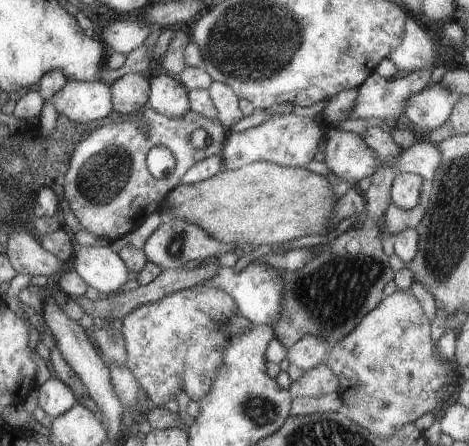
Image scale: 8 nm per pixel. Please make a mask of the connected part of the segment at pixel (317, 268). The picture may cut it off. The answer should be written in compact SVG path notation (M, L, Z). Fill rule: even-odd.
M396 157L382 161L373 173L365 198L365 214L359 225L352 226L334 240L324 245L316 245L320 251L316 259L304 265L298 271L281 271L283 273L283 310L278 323L273 327L276 337L289 350L296 342L307 335L326 338L330 346L344 339L356 329L375 307L384 299L382 289L395 278L390 268L388 256L382 249L380 225L383 215L391 204L391 185L397 176ZM328 269L328 285L326 285Z

